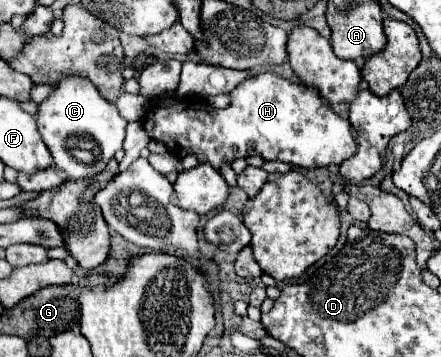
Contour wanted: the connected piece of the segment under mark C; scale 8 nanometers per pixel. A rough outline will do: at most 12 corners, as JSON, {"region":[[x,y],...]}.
{"region":[[62,77],[34,117],[56,167],[90,179],[126,121],[88,79]]}

